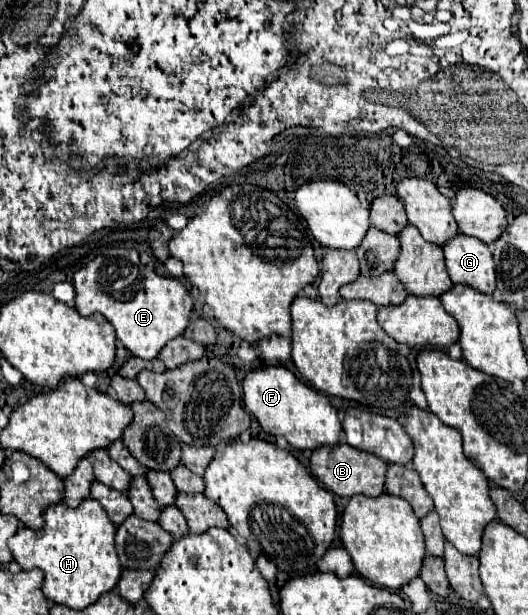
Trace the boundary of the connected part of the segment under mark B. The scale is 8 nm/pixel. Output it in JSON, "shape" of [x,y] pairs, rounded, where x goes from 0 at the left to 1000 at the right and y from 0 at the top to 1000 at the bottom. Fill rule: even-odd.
{"shape":[[[659,720],[614,724],[614,727],[602,727],[598,733],[591,733],[587,766],[621,798],[629,798],[644,808],[663,808],[663,805],[674,805],[674,802],[712,808],[727,798],[731,753],[723,746],[712,746],[712,740],[705,740],[705,737],[663,727]]]}

